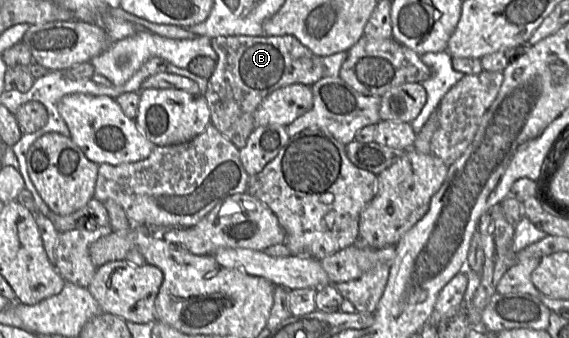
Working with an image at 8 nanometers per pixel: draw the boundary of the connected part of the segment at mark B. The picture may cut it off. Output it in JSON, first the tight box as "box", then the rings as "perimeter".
{"box":[203,35,325,149],"perimeter":[[[291,35],[216,36],[211,38],[211,45],[217,54],[216,67],[208,78],[207,89],[203,96],[210,110],[211,124],[238,149],[246,145],[249,136],[255,130],[255,112],[266,96],[276,89],[291,84],[311,86],[325,77],[323,58],[312,53]]]}

